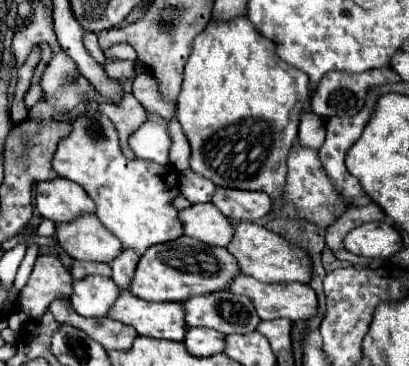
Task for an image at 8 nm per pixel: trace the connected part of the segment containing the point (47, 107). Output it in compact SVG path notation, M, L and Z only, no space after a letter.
M64 49L52 53L50 63L44 67L40 87L42 87L42 99L28 111L30 121L54 121L54 115L70 113L84 101L95 101L99 104L112 103L106 97L98 95L96 89L86 81L86 77L78 77L76 87L64 87L64 75L70 71L70 67L76 67L76 61L64 53Z

